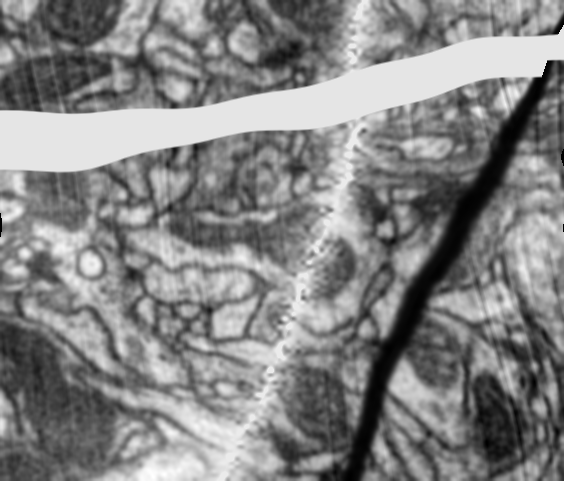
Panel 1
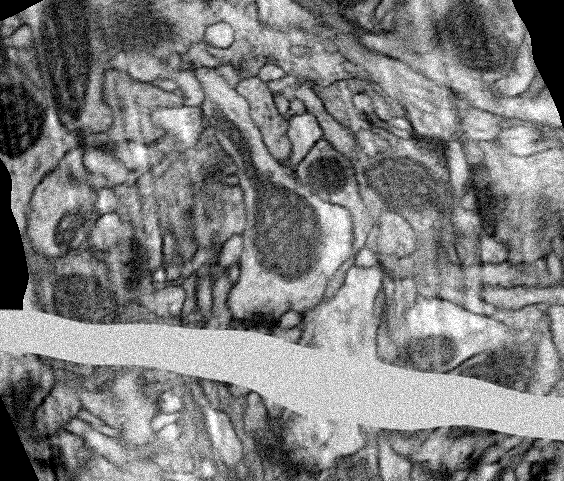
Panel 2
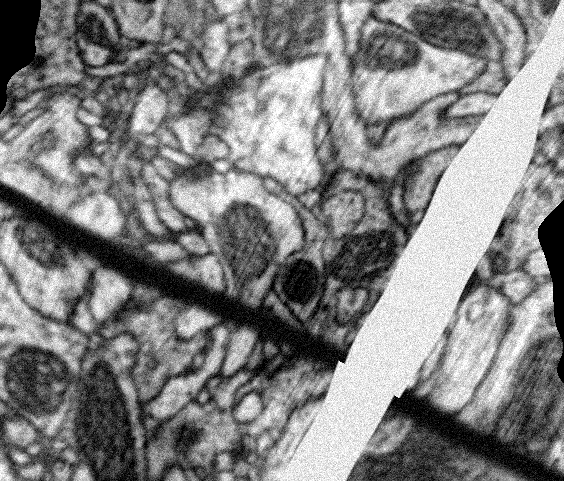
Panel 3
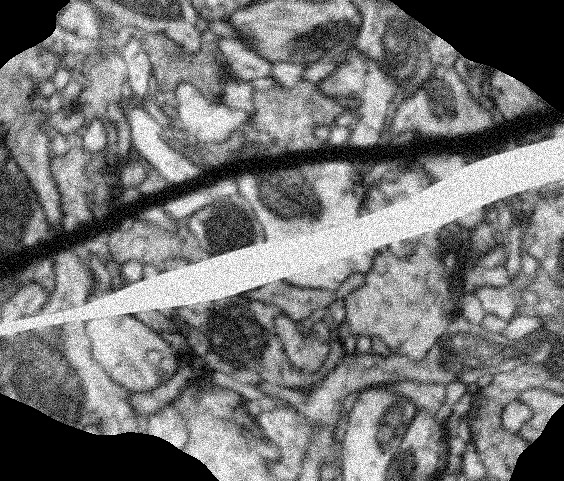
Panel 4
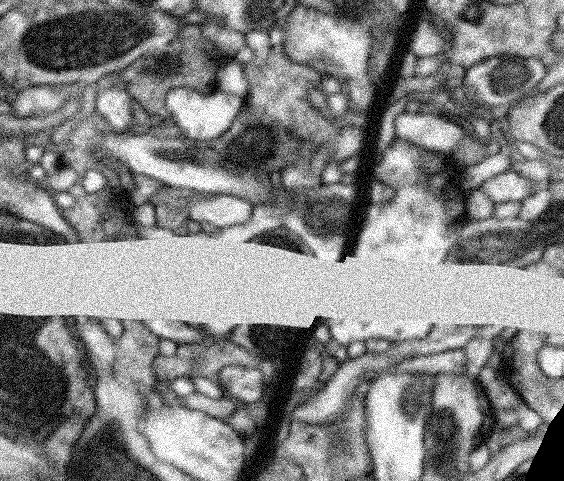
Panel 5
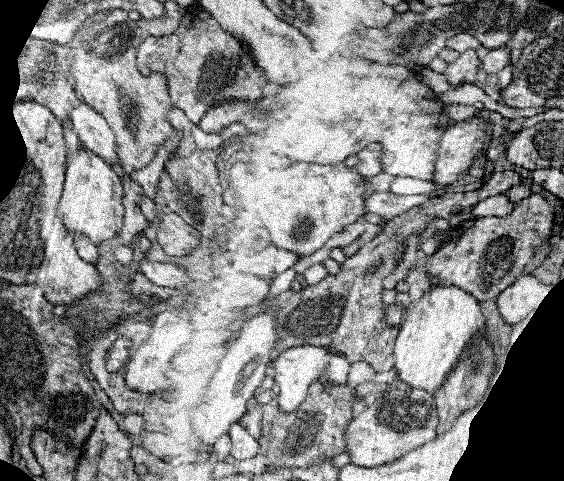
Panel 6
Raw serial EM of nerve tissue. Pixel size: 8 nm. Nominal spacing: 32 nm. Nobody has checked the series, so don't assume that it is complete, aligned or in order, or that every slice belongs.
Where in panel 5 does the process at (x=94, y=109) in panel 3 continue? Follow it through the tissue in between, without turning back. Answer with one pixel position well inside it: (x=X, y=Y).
(x=424, y=67)

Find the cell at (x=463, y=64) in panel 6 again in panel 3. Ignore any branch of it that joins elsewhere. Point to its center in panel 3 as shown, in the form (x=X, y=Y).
(x=216, y=48)

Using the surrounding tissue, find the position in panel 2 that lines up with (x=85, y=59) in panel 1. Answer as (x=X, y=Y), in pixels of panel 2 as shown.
(x=58, y=104)

